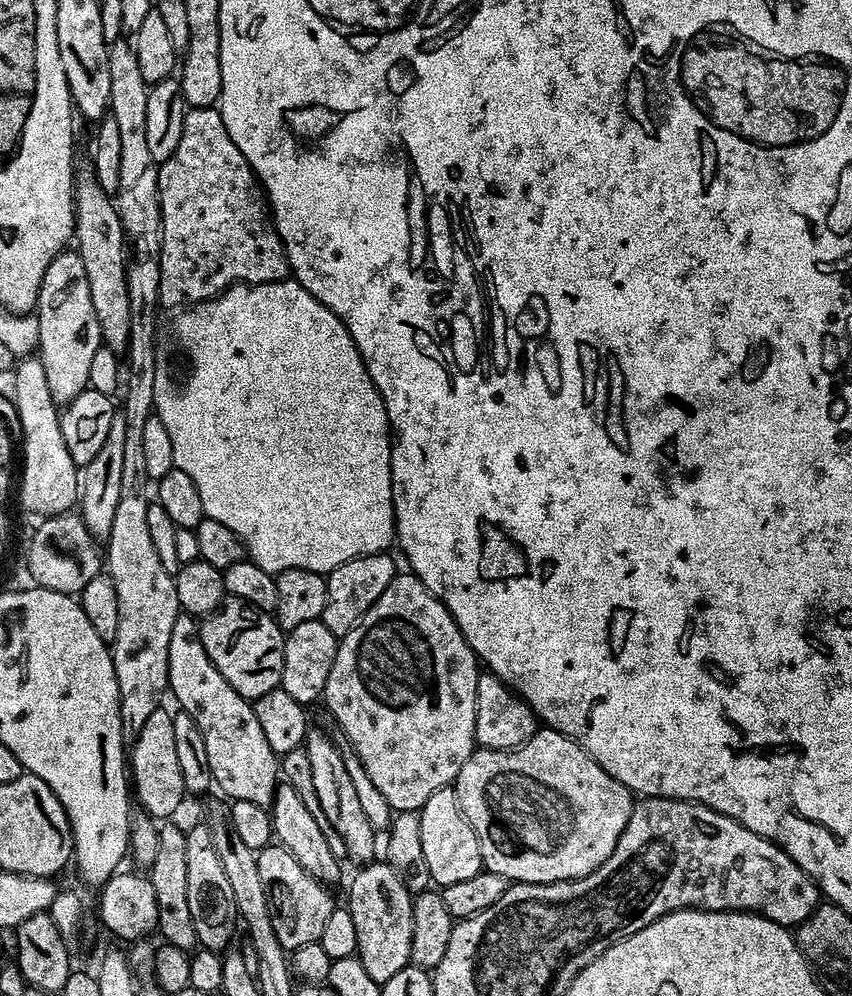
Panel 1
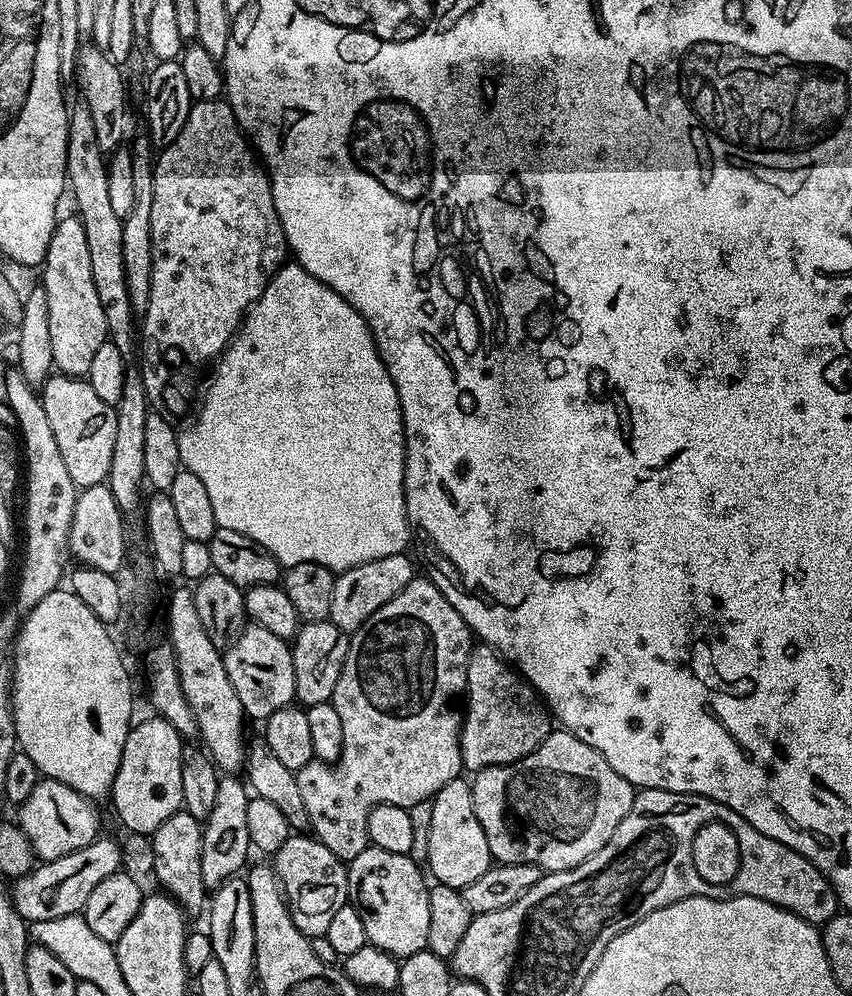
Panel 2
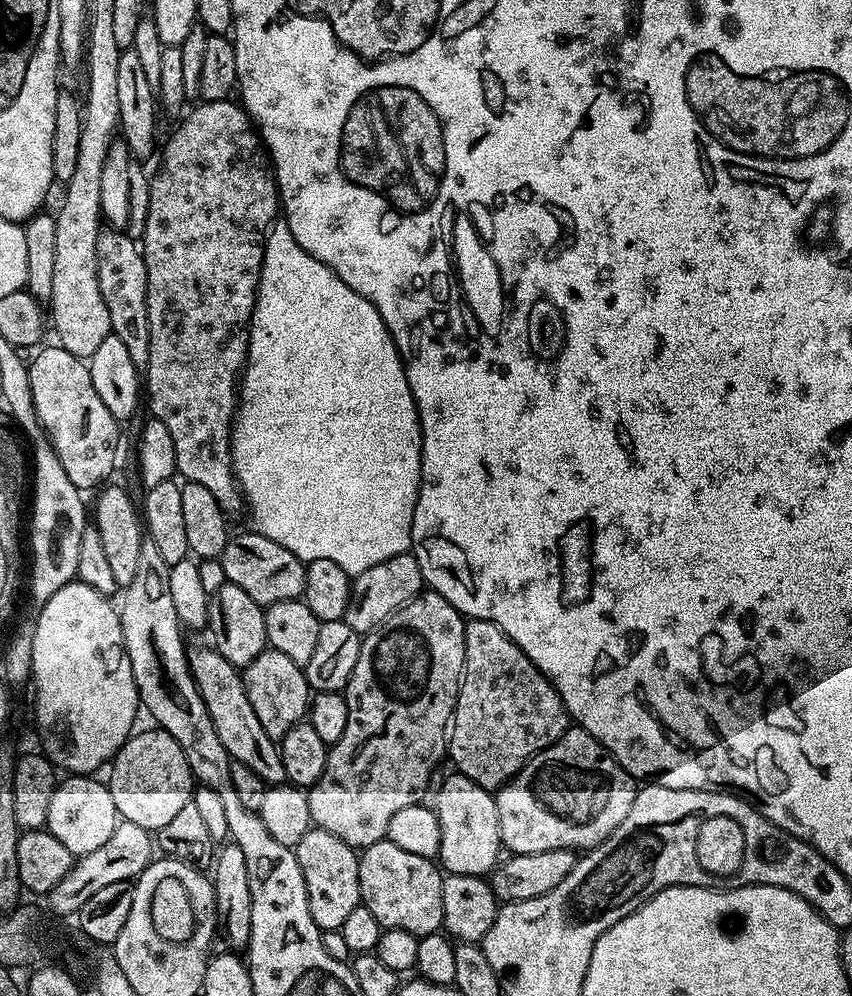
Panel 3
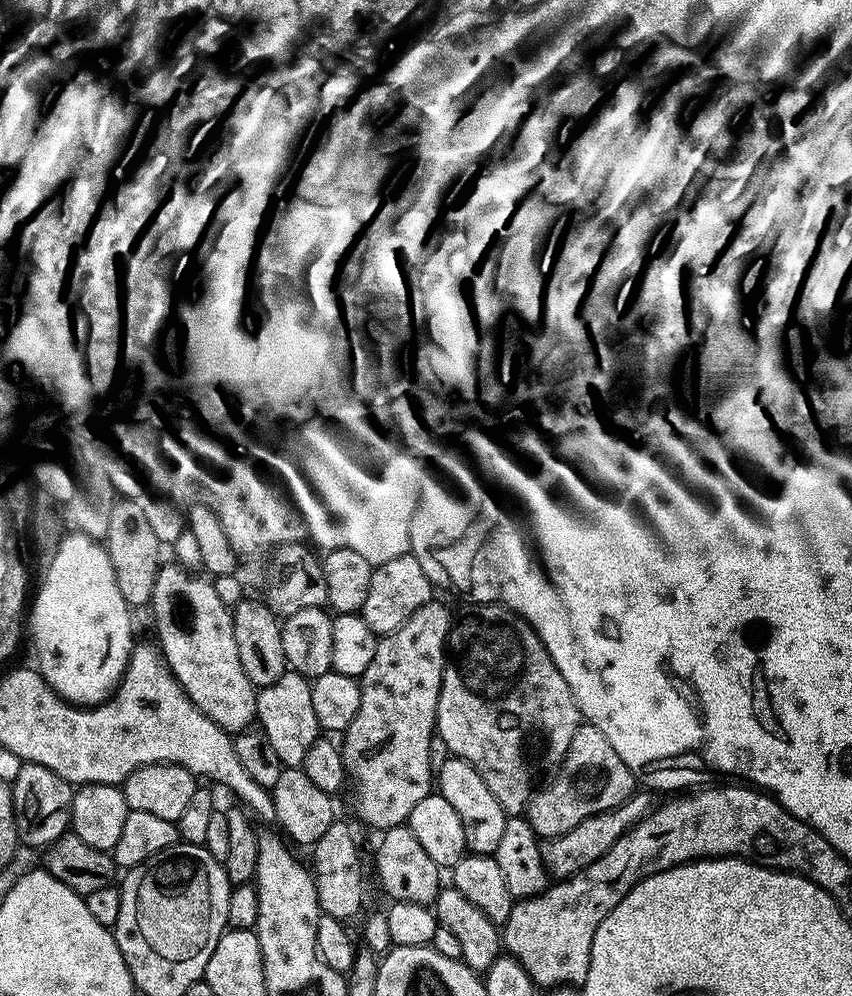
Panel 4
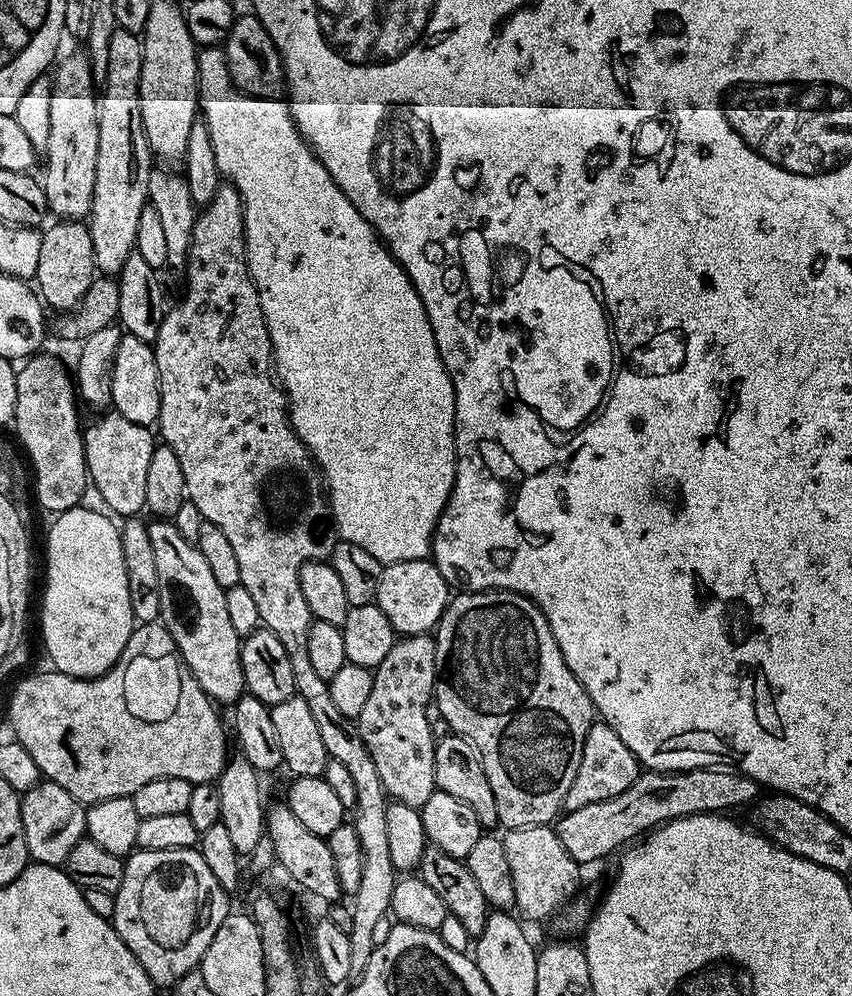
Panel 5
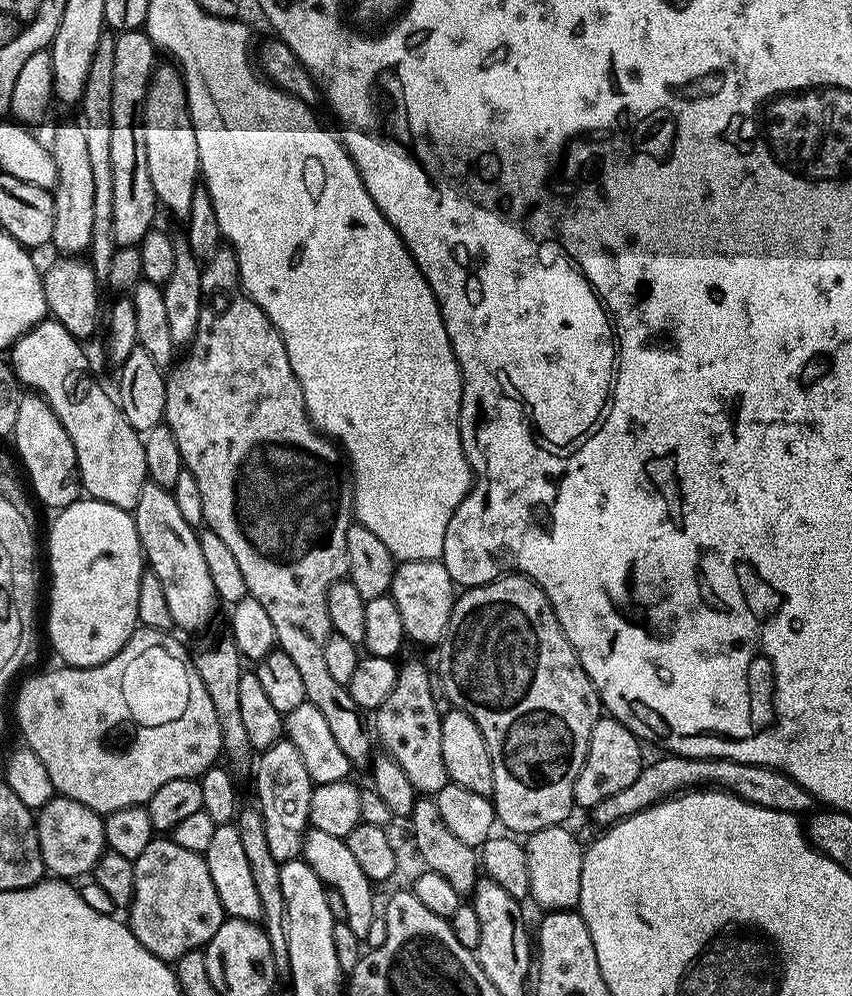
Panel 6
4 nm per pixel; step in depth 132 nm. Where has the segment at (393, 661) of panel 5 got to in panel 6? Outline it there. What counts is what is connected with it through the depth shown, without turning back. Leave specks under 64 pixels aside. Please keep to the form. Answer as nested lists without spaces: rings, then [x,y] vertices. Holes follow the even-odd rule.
[[[401,663],[390,698],[386,698],[386,702],[382,702],[382,706],[374,712],[374,732],[379,743],[380,740],[384,743],[383,751],[392,756],[402,770],[406,770],[406,778],[410,778],[420,794],[438,793],[450,782],[446,762],[442,762],[442,712],[434,702],[433,683],[433,677],[428,677],[426,665]]]

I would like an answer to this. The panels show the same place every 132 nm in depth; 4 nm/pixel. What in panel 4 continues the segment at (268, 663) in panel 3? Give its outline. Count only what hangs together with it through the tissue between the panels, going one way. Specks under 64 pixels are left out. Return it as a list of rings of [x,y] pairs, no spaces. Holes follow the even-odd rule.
[[[291,670],[284,673],[278,682],[259,689],[256,694],[256,719],[259,731],[278,754],[284,768],[299,768],[306,758],[306,750],[314,746],[322,729],[314,718],[314,706],[310,702],[311,683]]]

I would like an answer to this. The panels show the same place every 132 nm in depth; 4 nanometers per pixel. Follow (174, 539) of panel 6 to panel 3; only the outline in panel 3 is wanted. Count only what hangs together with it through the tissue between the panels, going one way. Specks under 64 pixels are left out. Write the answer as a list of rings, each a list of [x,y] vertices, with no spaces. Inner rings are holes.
[[[211,646],[189,647],[188,665],[202,702],[206,702],[210,722],[214,722],[214,730],[218,730],[218,739],[222,746],[226,746],[228,755],[235,763],[250,766],[250,770],[254,770],[254,774],[258,774],[258,778],[262,778],[269,786],[285,783],[277,741],[272,740],[266,730],[262,730],[262,722],[258,722],[258,714],[254,714],[254,706],[250,706],[241,669],[226,662],[226,658],[222,658],[222,654],[218,654]]]

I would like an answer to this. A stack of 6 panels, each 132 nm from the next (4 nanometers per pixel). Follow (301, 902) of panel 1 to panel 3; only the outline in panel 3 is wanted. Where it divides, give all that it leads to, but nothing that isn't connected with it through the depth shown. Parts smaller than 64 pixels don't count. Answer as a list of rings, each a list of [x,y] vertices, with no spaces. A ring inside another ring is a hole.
[[[313,826],[306,834],[302,834],[302,842],[296,844],[294,851],[298,858],[298,866],[302,866],[302,874],[306,878],[306,898],[314,922],[324,932],[337,931],[342,926],[342,922],[346,922],[346,917],[354,909],[361,907],[360,883],[358,882],[360,857],[357,849],[346,846],[342,838],[334,838],[334,834]]]

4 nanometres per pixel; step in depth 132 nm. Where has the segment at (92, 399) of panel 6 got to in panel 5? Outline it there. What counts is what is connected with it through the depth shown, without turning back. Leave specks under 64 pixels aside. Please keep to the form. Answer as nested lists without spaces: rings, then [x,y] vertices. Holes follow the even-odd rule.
[[[115,410],[101,416],[104,417],[89,428],[87,425],[84,432],[90,484],[94,492],[96,488],[97,494],[104,499],[109,513],[117,512],[120,518],[132,518],[145,511],[146,474],[149,473],[150,456],[154,454],[157,441],[151,427],[130,422]]]

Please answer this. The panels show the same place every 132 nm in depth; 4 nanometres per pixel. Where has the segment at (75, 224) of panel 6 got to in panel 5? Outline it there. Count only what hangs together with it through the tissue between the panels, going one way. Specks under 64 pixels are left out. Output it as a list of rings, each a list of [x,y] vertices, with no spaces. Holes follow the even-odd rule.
[[[87,55],[68,56],[58,64],[55,65],[56,76],[51,77],[50,142],[42,183],[49,213],[65,221],[79,221],[91,213],[94,198],[99,142],[98,92],[92,89],[92,65]]]

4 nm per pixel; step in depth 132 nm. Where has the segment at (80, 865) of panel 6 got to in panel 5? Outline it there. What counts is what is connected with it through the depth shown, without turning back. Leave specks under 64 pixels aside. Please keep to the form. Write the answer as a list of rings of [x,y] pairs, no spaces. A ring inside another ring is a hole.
[[[41,779],[30,791],[20,797],[22,810],[22,830],[26,830],[26,846],[29,857],[37,864],[63,865],[70,850],[80,840],[85,839],[88,817],[85,805],[75,800],[62,786],[53,780]]]

